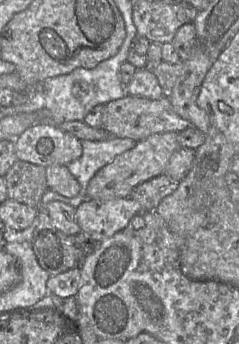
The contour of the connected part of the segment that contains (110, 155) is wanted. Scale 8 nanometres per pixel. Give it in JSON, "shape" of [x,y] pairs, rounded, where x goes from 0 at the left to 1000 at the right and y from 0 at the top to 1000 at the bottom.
{"shape":[[[464,395],[431,410],[335,407],[335,413],[343,419],[343,451],[276,480],[289,500],[331,532],[326,564],[314,573],[285,576],[197,552],[172,576],[167,596],[251,584],[322,605],[360,578],[368,535],[406,497],[469,471],[494,451],[552,433],[573,410]]]}

